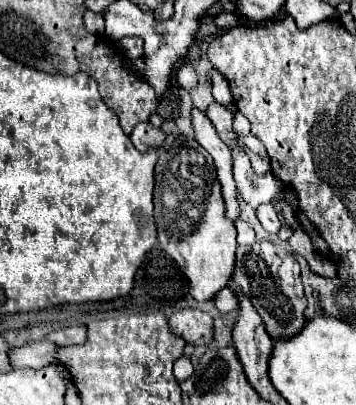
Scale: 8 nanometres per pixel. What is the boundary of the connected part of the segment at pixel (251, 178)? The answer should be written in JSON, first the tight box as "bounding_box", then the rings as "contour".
{"bounding_box":[232,151,284,209],"contour":[[[232,151],[232,159],[234,159],[234,179],[238,193],[252,209],[270,203],[272,197],[282,193],[284,183],[278,181],[276,175],[254,175],[250,159],[242,151]]]}

